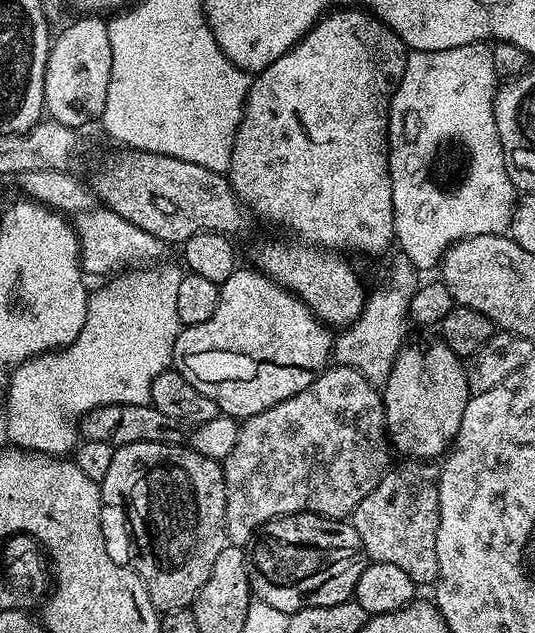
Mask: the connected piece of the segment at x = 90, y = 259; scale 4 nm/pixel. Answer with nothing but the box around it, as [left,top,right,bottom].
[73,206,167,276]

